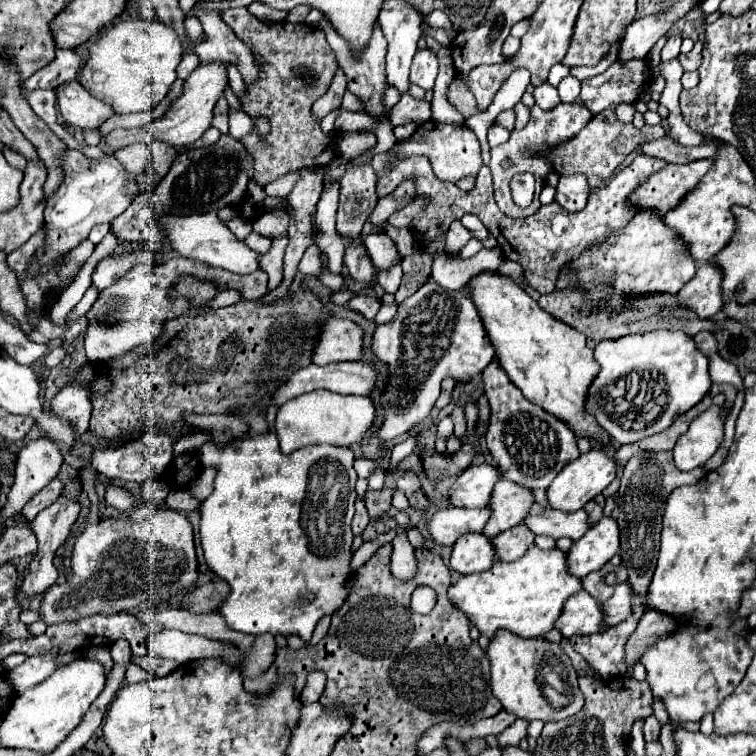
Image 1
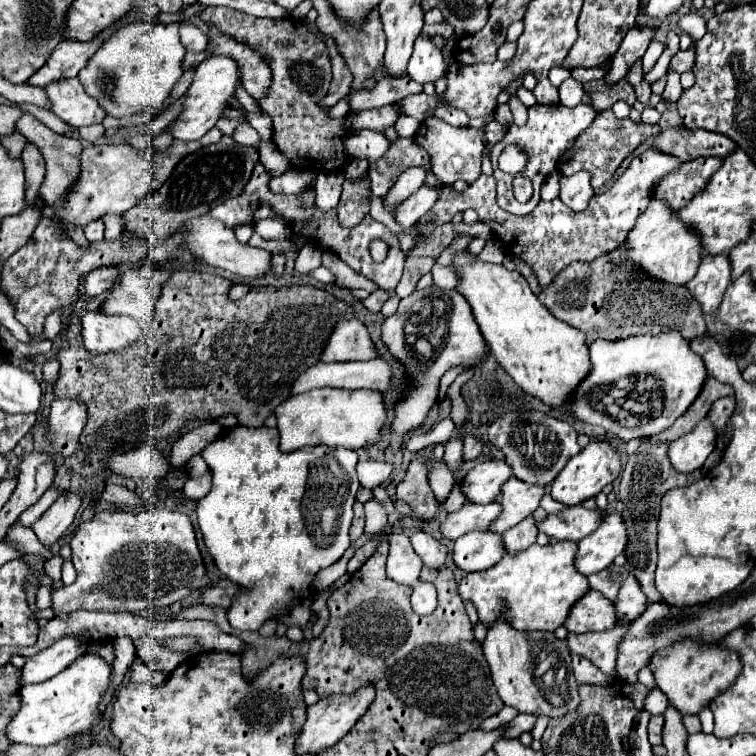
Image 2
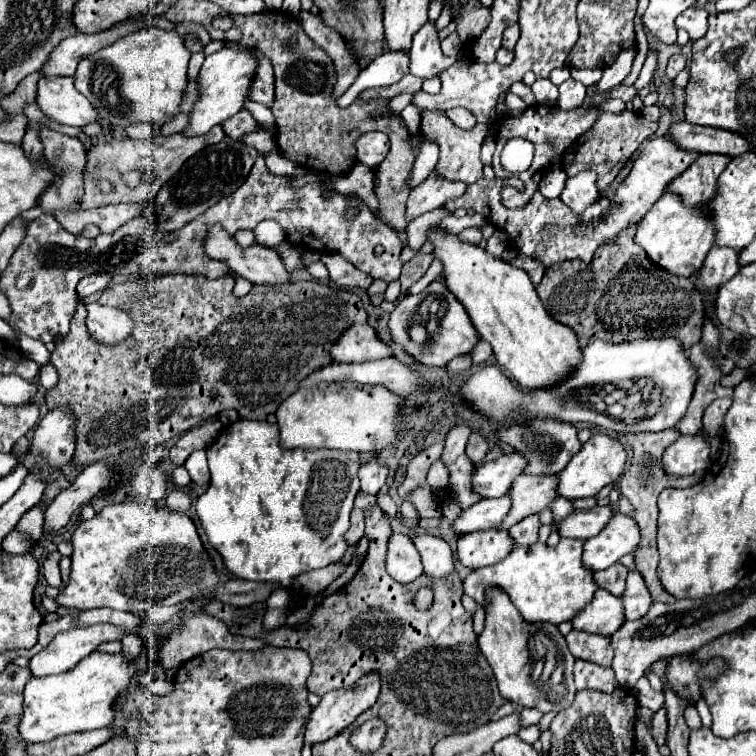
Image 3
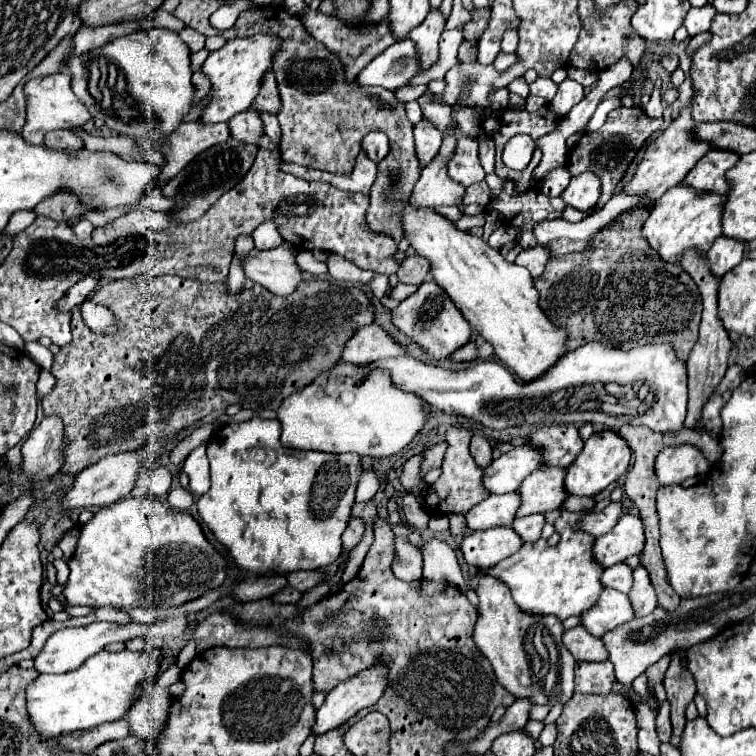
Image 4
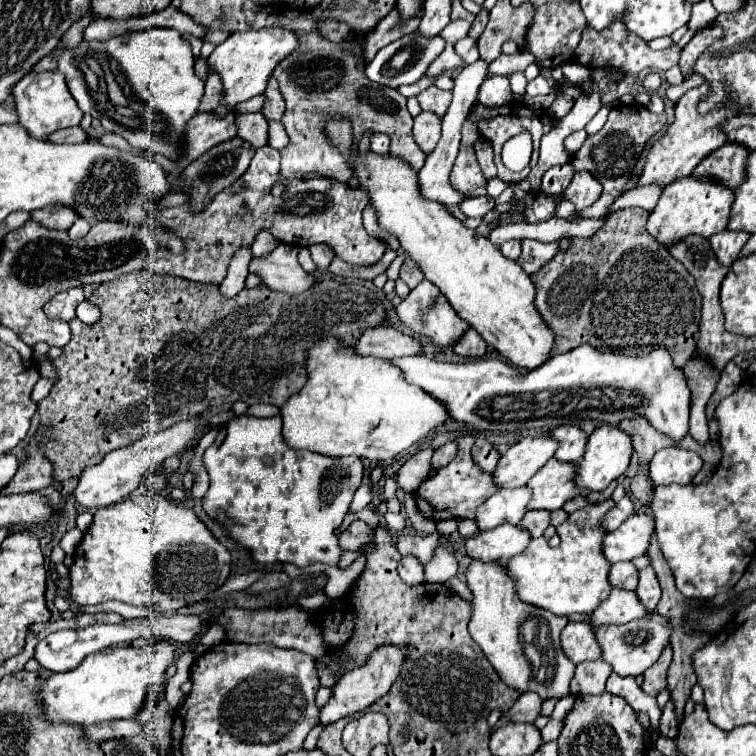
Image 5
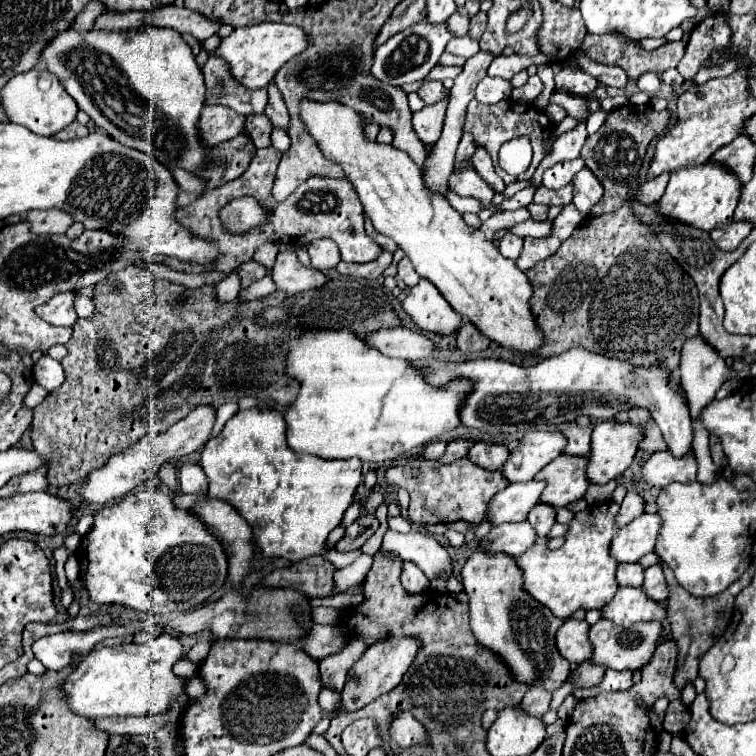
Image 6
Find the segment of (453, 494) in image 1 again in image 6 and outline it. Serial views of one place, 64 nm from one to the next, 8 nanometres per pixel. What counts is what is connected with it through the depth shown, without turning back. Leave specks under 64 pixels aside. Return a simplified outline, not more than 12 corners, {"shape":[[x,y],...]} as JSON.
{"shape":[[528,432],[502,472],[532,480],[564,452],[562,432]]}

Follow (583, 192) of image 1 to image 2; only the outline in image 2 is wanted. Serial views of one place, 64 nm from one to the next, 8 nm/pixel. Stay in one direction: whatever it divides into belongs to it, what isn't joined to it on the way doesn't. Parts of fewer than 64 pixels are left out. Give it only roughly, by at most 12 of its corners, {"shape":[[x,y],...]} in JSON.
{"shape":[[588,172],[562,176],[560,200],[574,212],[594,196]]}

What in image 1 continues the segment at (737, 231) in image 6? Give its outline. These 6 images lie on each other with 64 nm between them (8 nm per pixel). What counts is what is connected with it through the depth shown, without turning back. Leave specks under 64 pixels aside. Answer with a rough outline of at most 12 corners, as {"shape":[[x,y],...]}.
{"shape":[[700,264],[678,292],[680,302],[700,318],[724,306],[720,266]]}

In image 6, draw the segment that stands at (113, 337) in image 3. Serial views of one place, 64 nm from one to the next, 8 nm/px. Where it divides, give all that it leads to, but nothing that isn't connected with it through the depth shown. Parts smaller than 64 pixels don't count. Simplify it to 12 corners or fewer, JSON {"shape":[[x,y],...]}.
{"shape":[[76,292],[74,308],[80,318],[90,318],[94,302]]}

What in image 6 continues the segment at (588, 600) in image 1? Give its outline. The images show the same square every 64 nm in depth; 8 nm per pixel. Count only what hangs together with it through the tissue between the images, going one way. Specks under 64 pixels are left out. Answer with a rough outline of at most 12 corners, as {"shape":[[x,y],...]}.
{"shape":[[620,588],[604,618],[620,626],[662,622],[670,638],[666,606],[642,588]]}

